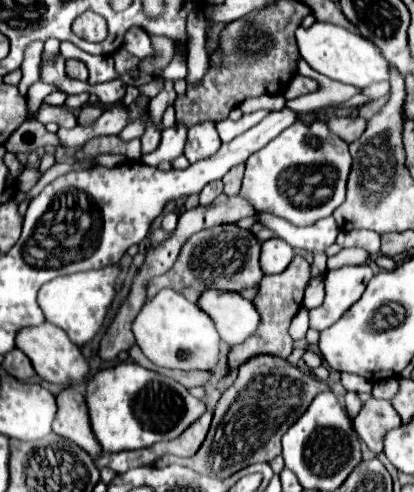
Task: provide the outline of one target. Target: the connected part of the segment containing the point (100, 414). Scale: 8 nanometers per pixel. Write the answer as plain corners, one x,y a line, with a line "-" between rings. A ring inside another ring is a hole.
118,363
98,371
88,381
86,403
92,431
106,453
144,449
158,441
172,441
206,411
206,405
192,397
184,385
138,363

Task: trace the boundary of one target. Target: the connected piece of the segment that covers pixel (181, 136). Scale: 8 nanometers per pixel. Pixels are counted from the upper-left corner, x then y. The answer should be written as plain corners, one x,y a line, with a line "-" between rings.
172,127
162,131
162,141
156,151
142,155
142,163
156,167
162,161
174,161
176,157
184,155
184,145
186,145
186,127

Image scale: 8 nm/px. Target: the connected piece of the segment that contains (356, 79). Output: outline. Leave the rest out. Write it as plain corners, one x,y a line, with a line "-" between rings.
316,21
310,29
298,27
296,29
296,41
302,59
318,73
340,81
340,83
350,83
354,87
368,87
378,81
390,81
390,71
392,65
388,59
382,55
382,51
368,39
364,39
358,33
352,33
340,25
334,23
324,23

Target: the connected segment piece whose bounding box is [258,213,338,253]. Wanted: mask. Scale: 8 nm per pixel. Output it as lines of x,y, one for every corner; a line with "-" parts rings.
262,213
258,221
262,221
266,227
272,227
272,231
276,231
276,237
284,239
294,249
306,249
312,253
324,253
336,241
338,235
338,225
332,217
320,219
316,225
310,227
296,227
270,213

